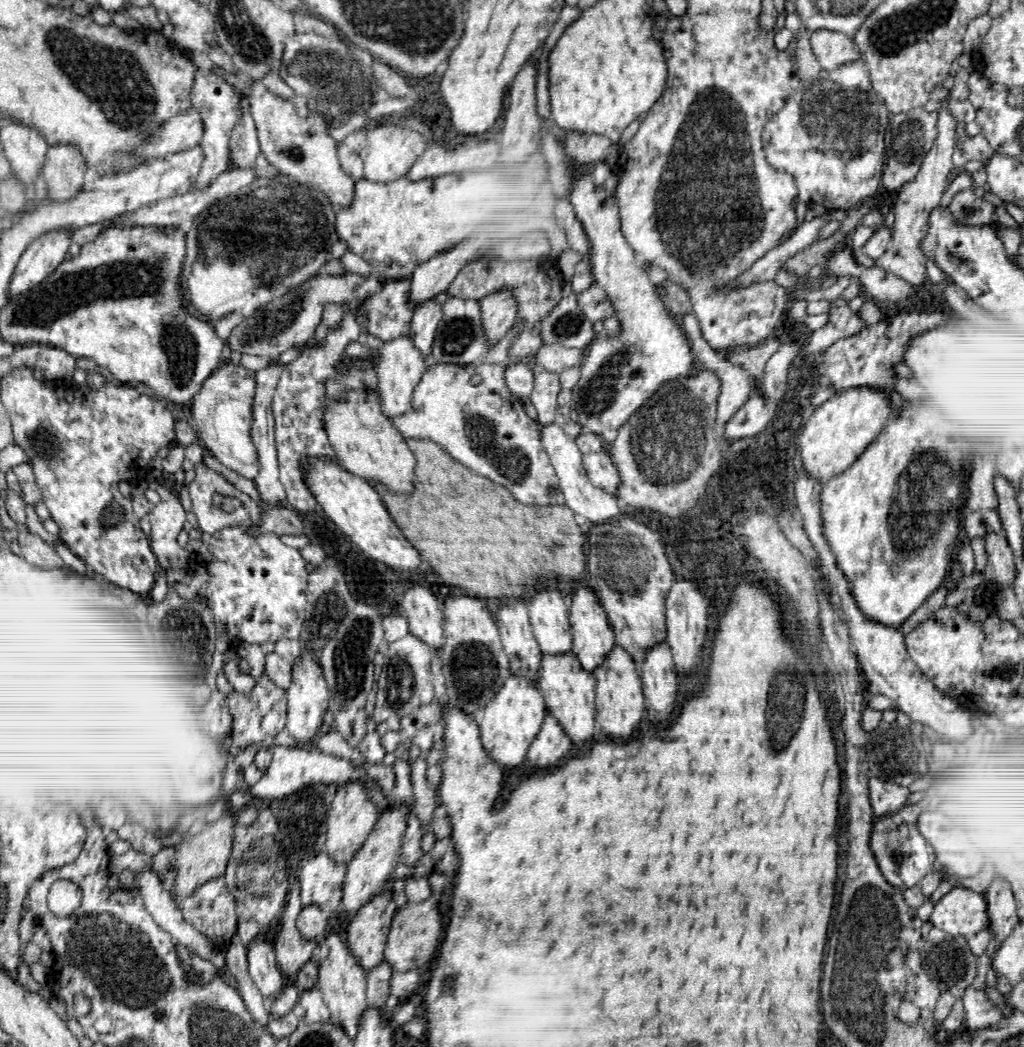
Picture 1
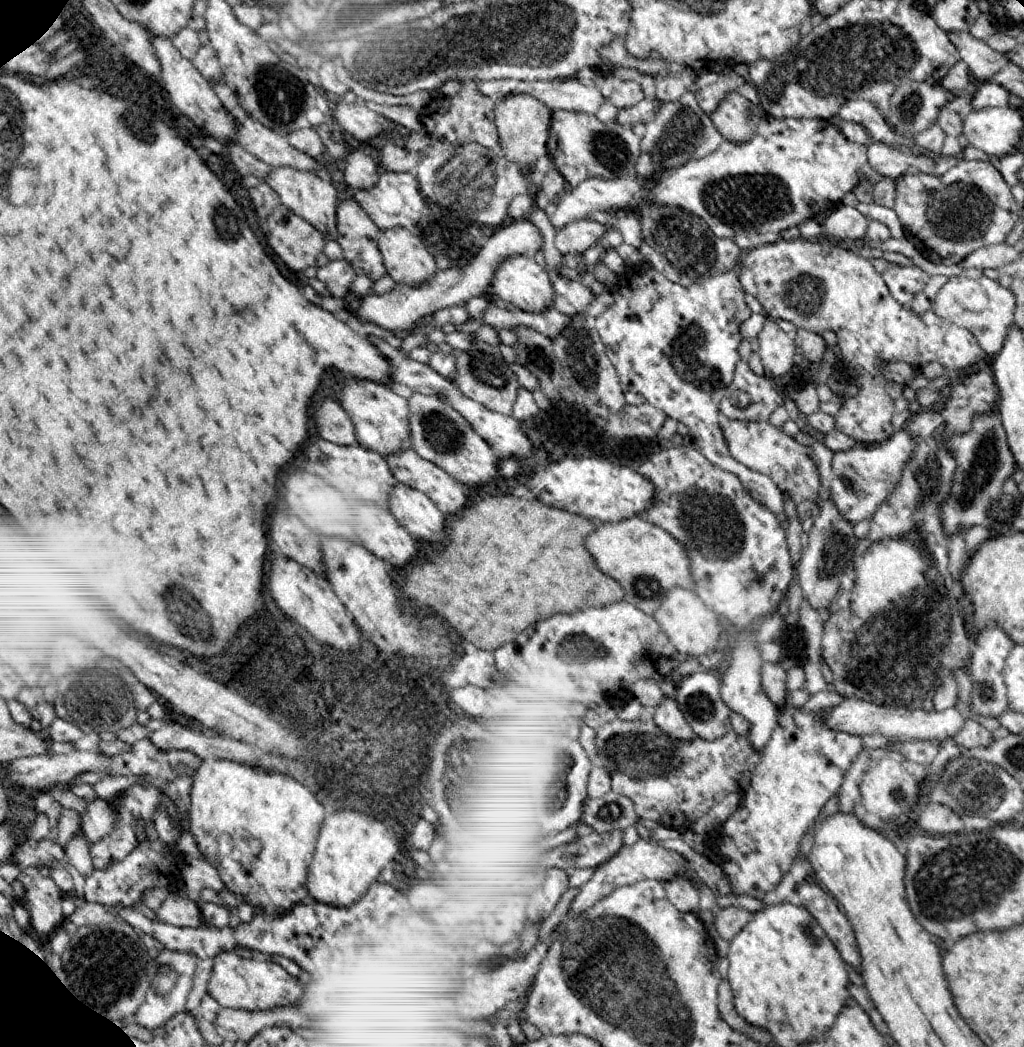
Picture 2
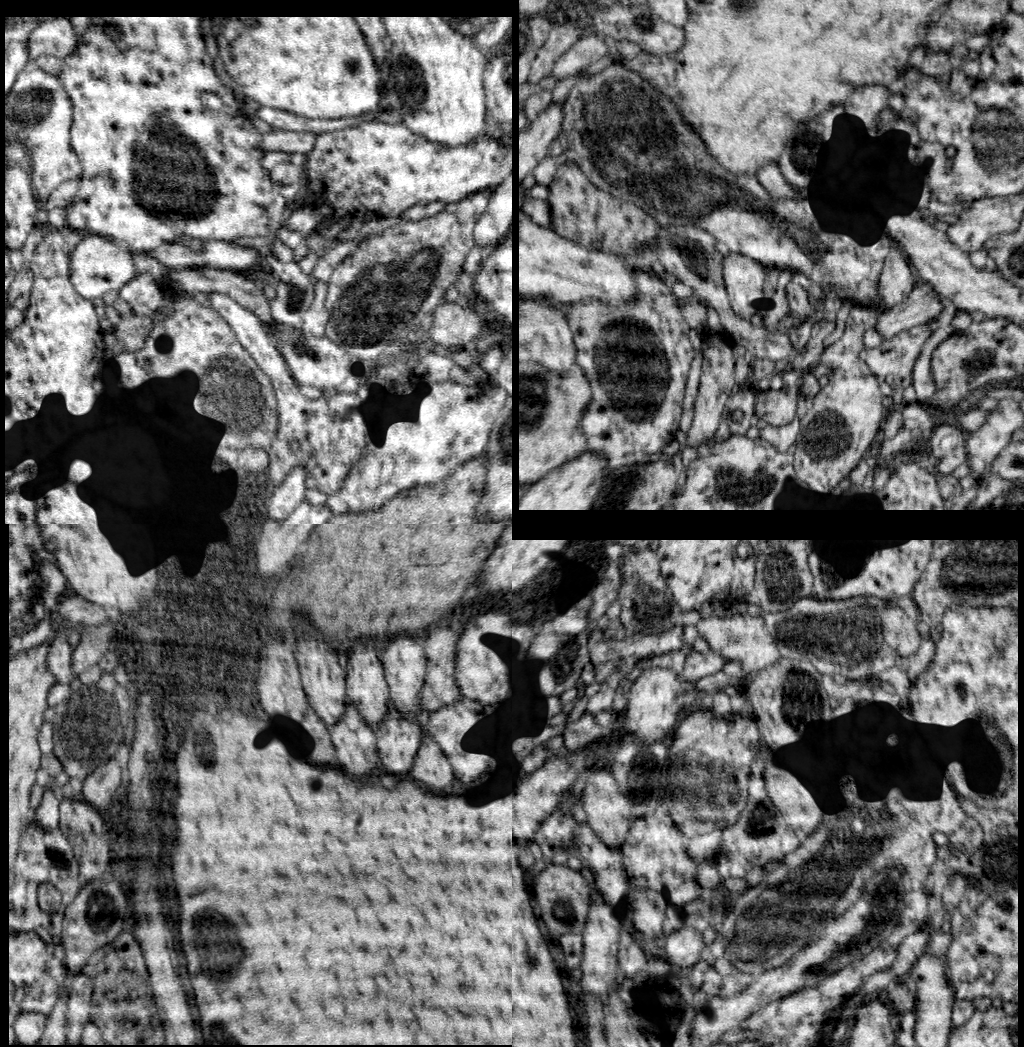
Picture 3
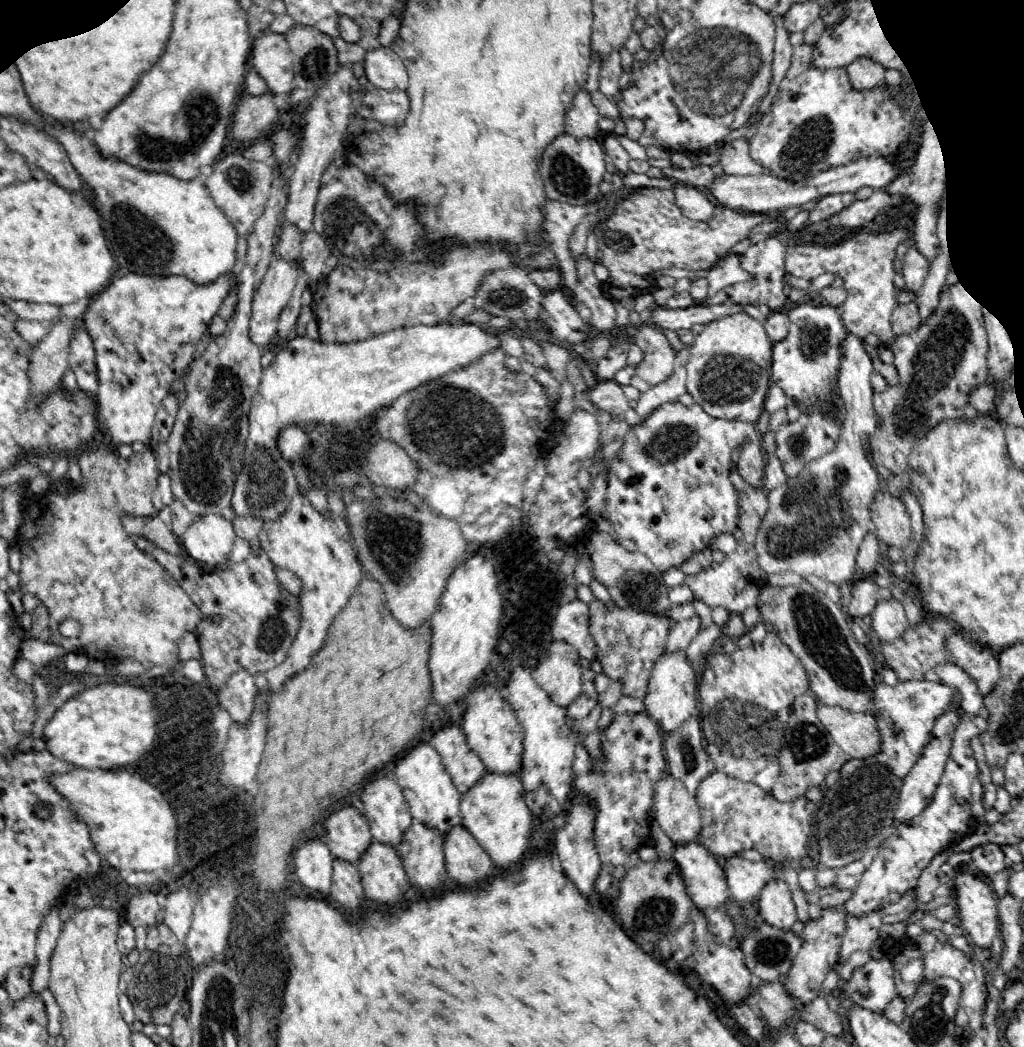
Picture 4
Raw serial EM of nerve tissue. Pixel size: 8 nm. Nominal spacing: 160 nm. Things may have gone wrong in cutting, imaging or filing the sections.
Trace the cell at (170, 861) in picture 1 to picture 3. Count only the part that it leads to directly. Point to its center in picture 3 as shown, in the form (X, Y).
(799, 804)

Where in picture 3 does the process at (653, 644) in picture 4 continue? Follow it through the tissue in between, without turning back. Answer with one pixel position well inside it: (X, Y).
(622, 656)

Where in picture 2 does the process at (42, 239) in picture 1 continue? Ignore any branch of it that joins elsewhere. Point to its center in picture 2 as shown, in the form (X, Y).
(1014, 371)

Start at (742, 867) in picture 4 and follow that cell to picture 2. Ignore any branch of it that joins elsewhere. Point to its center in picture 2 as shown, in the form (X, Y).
(360, 171)

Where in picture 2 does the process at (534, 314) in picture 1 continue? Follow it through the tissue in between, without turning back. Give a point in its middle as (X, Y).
(672, 782)

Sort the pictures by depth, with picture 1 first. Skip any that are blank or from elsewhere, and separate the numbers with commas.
1, 2, 3, 4

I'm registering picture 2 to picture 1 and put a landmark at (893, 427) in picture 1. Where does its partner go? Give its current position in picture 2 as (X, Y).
(301, 916)

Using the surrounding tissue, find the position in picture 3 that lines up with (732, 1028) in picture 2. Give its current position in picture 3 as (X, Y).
(207, 63)

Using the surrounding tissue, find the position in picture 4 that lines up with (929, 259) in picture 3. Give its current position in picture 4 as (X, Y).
(724, 194)

